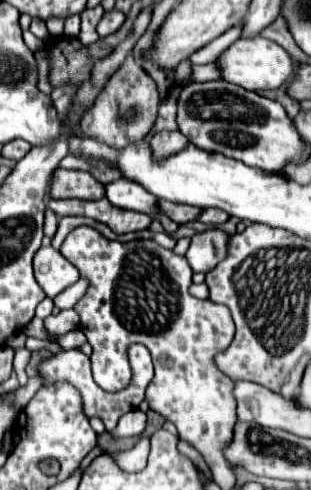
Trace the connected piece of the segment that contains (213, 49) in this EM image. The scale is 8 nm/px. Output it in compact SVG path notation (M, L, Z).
M239 26L227 30L223 36L215 38L215 40L209 42L207 46L203 46L201 50L193 52L193 54L189 56L189 60L191 60L193 64L209 64L209 62L215 62L215 60L219 58L219 54L221 54L223 50L227 50L237 38L239 38Z

